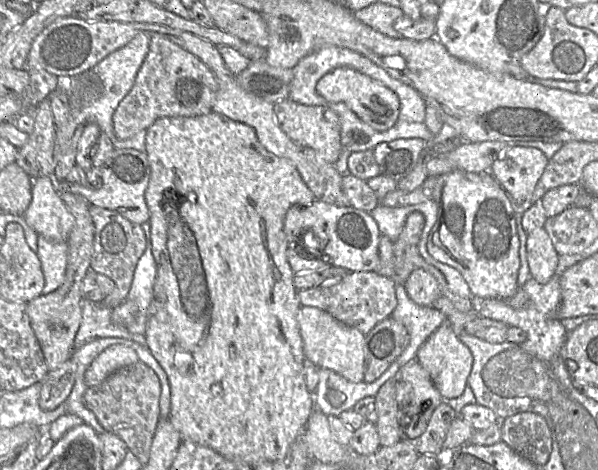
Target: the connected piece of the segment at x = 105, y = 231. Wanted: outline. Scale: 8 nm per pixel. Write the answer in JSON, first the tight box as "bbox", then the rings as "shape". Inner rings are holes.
{"bbox":[90,206,146,308],"shape":[[[90,206],[90,215],[95,227],[90,272],[103,274],[113,281],[114,289],[104,297],[102,303],[115,308],[127,299],[135,268],[146,249],[145,233],[141,225],[127,220],[116,211]]]}

